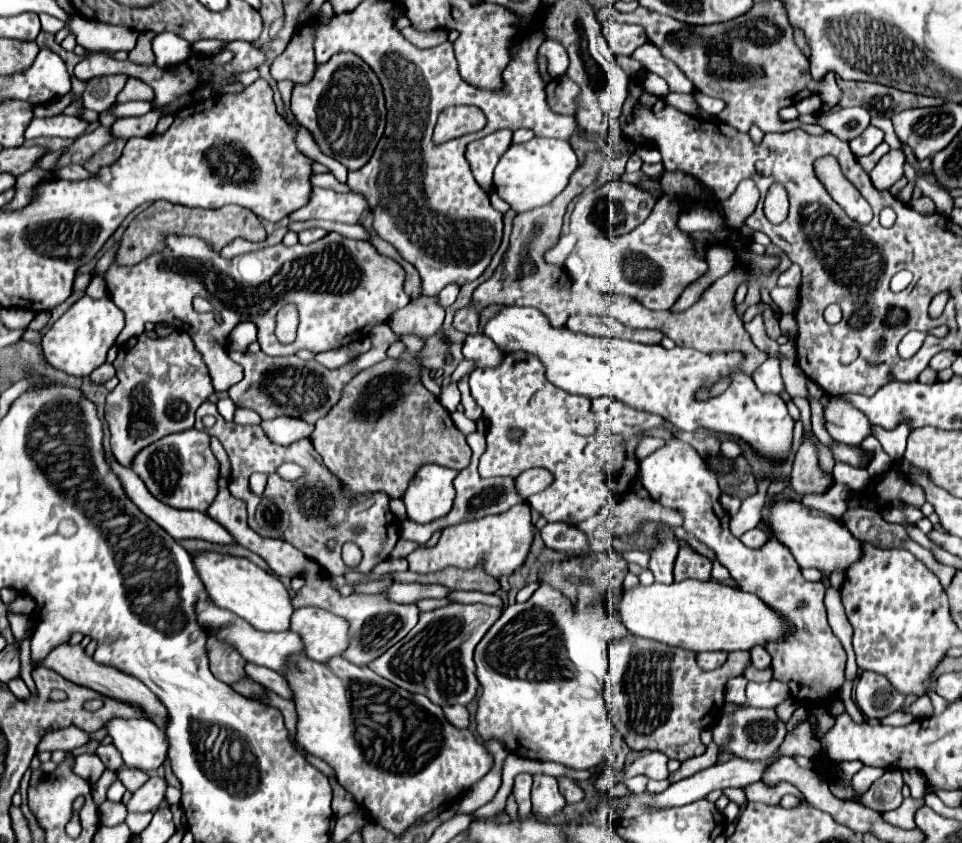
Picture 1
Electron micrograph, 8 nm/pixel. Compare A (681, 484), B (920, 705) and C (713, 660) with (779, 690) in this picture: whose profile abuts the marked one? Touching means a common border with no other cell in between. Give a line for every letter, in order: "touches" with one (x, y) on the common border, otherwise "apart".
A: touches (784, 682)
B: apart
C: apart

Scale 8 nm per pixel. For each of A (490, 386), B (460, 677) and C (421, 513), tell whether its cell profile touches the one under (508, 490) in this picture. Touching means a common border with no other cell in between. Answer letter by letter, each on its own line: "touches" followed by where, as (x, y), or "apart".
A: touches (478, 465)
B: apart
C: touches (454, 495)

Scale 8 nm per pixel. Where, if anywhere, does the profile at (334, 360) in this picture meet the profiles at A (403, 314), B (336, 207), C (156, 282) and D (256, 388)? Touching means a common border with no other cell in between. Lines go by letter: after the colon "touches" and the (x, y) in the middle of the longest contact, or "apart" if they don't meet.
A: apart
B: apart
C: touches (340, 345)
D: touches (348, 361)

